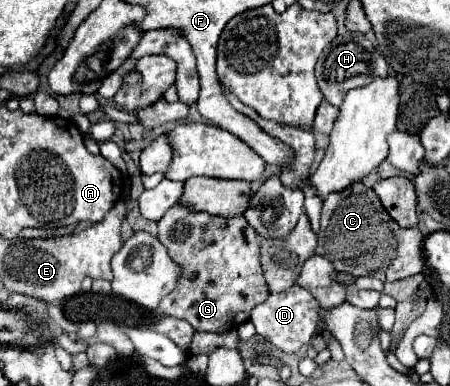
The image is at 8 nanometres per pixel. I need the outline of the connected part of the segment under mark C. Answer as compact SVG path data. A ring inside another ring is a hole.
M357 182L345 192L329 194L327 200L323 200L321 230L317 234L315 254L327 258L339 272L373 276L381 282L395 282L423 270L423 240L425 236L419 232L419 228L403 230L397 226L397 222L385 212L377 194Z

